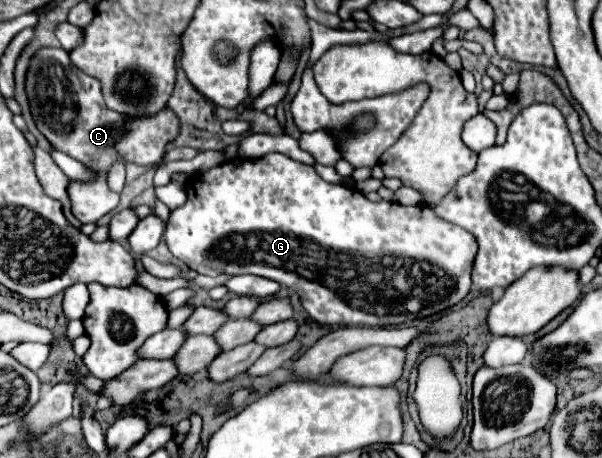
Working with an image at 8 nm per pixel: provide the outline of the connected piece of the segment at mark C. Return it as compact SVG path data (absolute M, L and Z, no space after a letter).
M40 48L34 52L26 72L26 94L34 122L48 142L98 172L108 172L114 160L160 166L166 144L178 136L178 118L166 108L148 118L126 118L108 110L100 82L80 72L62 48Z

